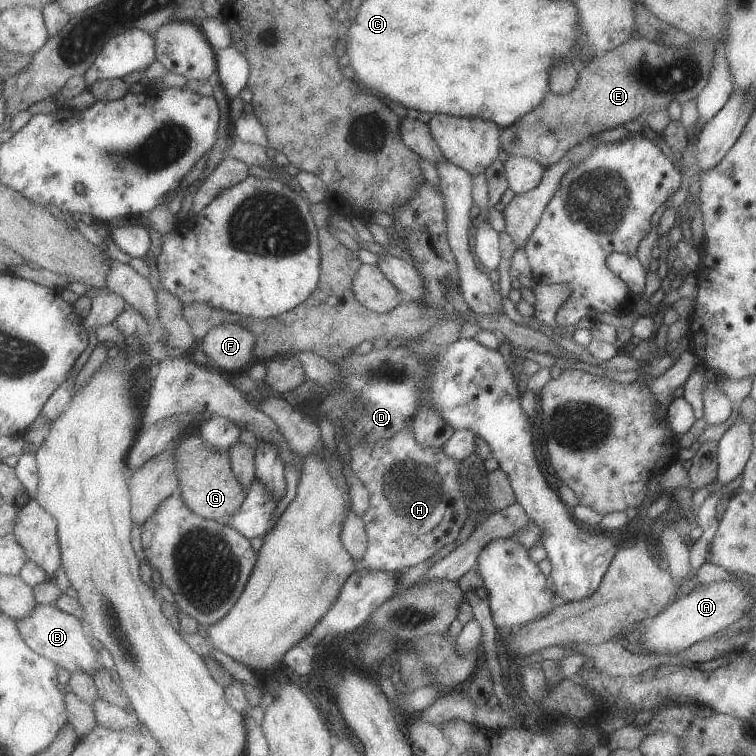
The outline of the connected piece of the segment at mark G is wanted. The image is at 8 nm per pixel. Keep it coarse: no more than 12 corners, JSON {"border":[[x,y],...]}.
{"border":[[201,436],[177,442],[185,504],[231,525],[247,500],[230,452]]}

